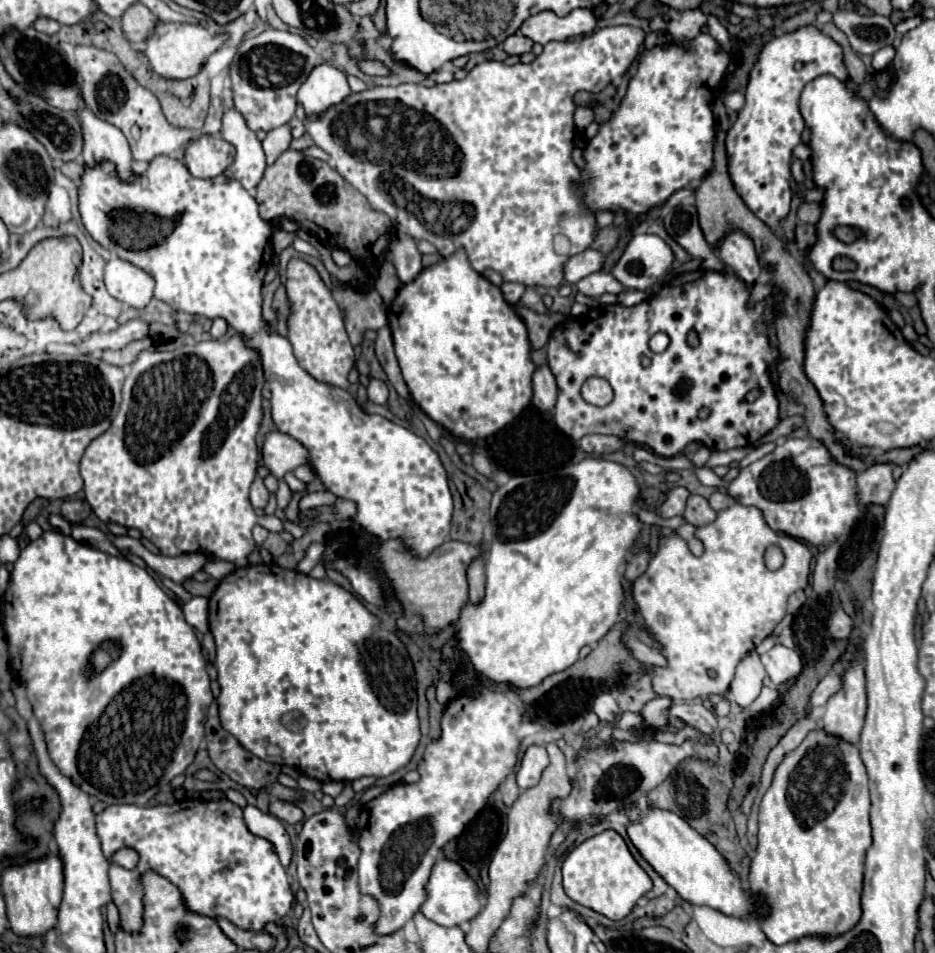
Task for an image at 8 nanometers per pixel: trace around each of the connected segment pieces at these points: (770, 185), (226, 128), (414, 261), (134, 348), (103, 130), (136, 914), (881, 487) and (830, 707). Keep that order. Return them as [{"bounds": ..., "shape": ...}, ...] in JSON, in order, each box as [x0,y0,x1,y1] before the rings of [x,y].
[{"bounds":[726,24,848,230],"shape":[[[816,24],[774,36],[760,50],[744,90],[746,104],[726,132],[728,170],[732,182],[746,206],[772,230],[780,228],[782,220],[786,220],[794,196],[790,188],[790,164],[794,160],[792,150],[802,142],[802,132],[806,128],[798,110],[798,98],[802,88],[822,74],[832,74],[838,80],[848,82],[842,46],[826,36]]]},{"bounds":[220,110,266,190],"shape":[[[226,110],[220,134],[236,148],[234,162],[224,170],[224,176],[228,176],[228,180],[238,180],[246,190],[254,190],[266,170],[266,158],[260,140],[246,126],[238,110]]]},{"bounds":[384,234,422,282],"shape":[[[400,234],[396,240],[390,242],[388,252],[386,252],[384,258],[394,264],[398,278],[404,280],[404,282],[412,282],[418,276],[418,272],[422,270],[416,240],[412,240],[406,234]]]},{"bounds":[102,338,154,366],"shape":[[[144,338],[144,340],[136,340],[136,342],[128,344],[128,346],[124,346],[122,350],[116,350],[116,352],[114,350],[104,350],[102,360],[112,364],[112,366],[128,366],[128,364],[132,364],[136,360],[140,350],[152,350],[152,348],[154,346],[152,346],[150,338]]]},{"bounds":[80,106,136,180],"shape":[[[86,106],[80,112],[84,132],[84,164],[100,164],[100,160],[112,160],[120,180],[132,180],[136,172],[132,168],[132,152],[126,136],[116,126],[96,118]]]},{"bounds":[96,798,294,932],"shape":[[[184,798],[176,802],[174,806],[152,806],[152,808],[142,808],[136,804],[118,804],[118,806],[108,806],[96,816],[96,830],[102,842],[102,852],[110,860],[110,856],[122,848],[130,846],[140,854],[138,868],[126,870],[122,866],[110,864],[108,876],[110,876],[110,886],[112,886],[112,902],[116,904],[120,912],[120,928],[124,932],[140,932],[142,928],[142,916],[144,916],[144,888],[140,884],[140,876],[146,870],[152,870],[164,878],[168,878],[172,884],[180,888],[184,906],[188,912],[196,914],[206,914],[210,918],[226,918],[228,922],[236,924],[238,928],[244,930],[254,930],[260,932],[268,922],[280,922],[292,908],[294,894],[288,884],[286,870],[282,868],[278,854],[274,852],[272,844],[260,836],[254,836],[242,818],[242,810],[234,806],[228,800],[220,802],[200,802],[200,800],[190,800]]]},{"bounds":[856,462,894,506],"shape":[[[876,462],[868,470],[860,472],[856,478],[858,484],[858,500],[860,504],[882,504],[886,506],[890,494],[894,492],[894,478],[892,478],[892,464]]]},{"bounds":[824,652,866,744],"shape":[[[862,652],[844,674],[844,688],[834,694],[826,704],[824,732],[840,736],[850,744],[860,742],[860,728],[866,716],[866,690],[864,690],[864,660]]]}]

